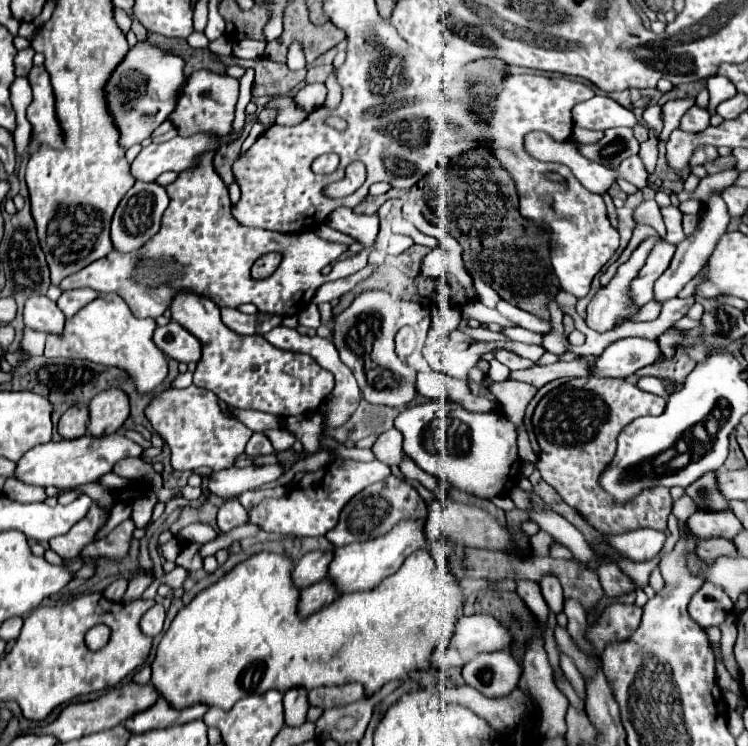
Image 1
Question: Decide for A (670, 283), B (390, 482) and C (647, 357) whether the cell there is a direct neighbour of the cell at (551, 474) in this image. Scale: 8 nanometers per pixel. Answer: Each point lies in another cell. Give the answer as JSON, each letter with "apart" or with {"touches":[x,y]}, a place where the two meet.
{"A":"apart","B":"apart","C":{"touches":[607,376]}}

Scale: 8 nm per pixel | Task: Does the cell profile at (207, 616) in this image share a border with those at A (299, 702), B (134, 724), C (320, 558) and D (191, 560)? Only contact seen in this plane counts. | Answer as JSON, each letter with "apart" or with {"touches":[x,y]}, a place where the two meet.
{"A":{"touches":[296,687]},"B":{"touches":[183,707]},"C":{"touches":[293,577]},"D":"apart"}

